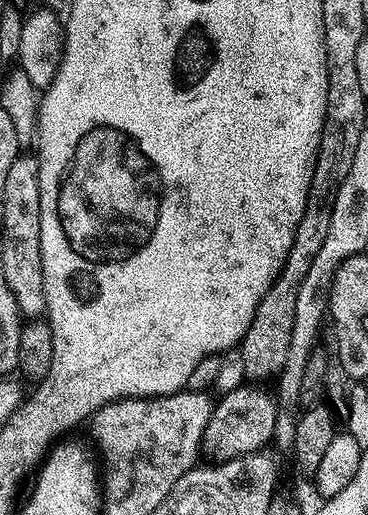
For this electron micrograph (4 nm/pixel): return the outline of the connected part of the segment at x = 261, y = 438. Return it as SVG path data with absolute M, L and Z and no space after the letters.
M244 385L232 391L222 392L211 408L209 425L203 434L204 456L215 461L236 459L253 451L266 448L275 438L277 417L281 413L274 394L266 391L263 385Z

